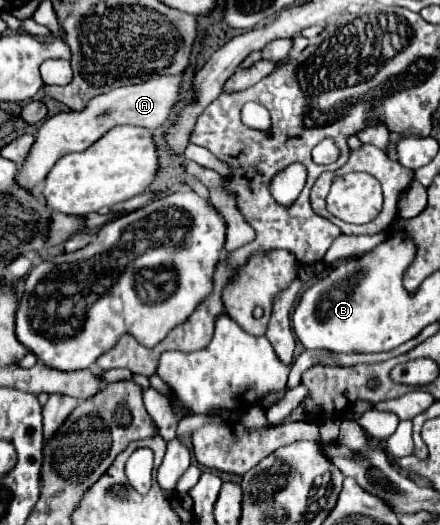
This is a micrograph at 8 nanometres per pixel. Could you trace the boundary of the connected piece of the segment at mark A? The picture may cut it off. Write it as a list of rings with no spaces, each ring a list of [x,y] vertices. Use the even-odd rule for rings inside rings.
[[[182,74],[160,76],[160,78],[148,80],[144,84],[130,84],[130,86],[114,88],[108,94],[94,96],[82,112],[58,112],[58,114],[54,114],[38,130],[36,142],[34,142],[26,162],[20,166],[18,184],[22,188],[28,188],[30,192],[36,192],[38,184],[46,178],[46,174],[52,170],[52,166],[64,154],[82,152],[84,148],[92,146],[102,134],[106,134],[114,126],[132,124],[132,126],[144,126],[148,130],[154,130],[154,128],[166,124],[172,108],[176,106],[178,98],[180,98],[180,82],[182,82]]]

